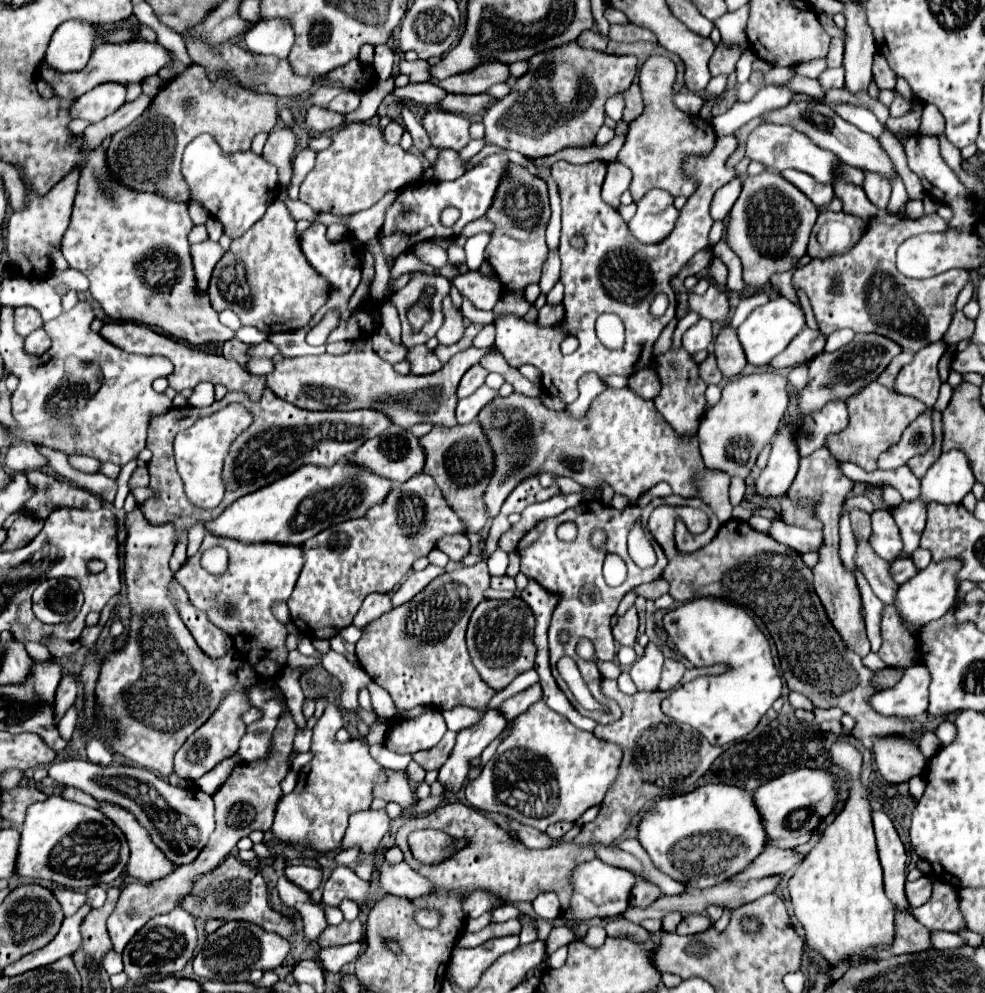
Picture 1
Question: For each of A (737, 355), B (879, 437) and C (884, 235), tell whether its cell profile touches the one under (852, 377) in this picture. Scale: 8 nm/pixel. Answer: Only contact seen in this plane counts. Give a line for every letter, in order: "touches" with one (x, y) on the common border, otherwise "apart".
A: apart
B: touches (861, 390)
C: touches (883, 335)

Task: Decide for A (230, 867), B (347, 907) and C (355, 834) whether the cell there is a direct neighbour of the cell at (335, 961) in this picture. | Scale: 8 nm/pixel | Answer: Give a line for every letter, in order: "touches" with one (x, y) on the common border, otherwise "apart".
A: apart
B: apart
C: apart

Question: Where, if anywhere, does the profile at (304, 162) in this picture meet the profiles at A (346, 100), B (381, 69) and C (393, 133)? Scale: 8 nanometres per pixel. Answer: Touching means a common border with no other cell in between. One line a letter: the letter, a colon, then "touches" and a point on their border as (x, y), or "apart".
A: apart
B: apart
C: apart

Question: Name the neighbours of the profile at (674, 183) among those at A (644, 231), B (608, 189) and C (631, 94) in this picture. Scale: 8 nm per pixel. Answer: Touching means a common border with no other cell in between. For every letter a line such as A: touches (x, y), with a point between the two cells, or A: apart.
A: touches (661, 189)
B: touches (629, 169)
C: touches (642, 102)

